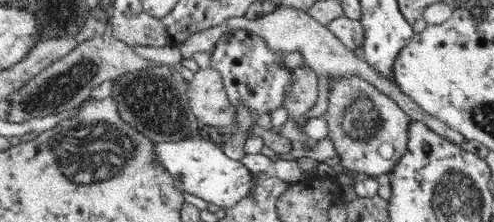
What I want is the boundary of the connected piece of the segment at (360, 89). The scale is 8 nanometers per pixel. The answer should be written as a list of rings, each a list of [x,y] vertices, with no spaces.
[[[343,76],[334,84],[329,109],[323,116],[329,128],[343,171],[336,173],[344,188],[353,185],[359,174],[386,178],[407,151],[410,119],[391,98],[355,76]]]

